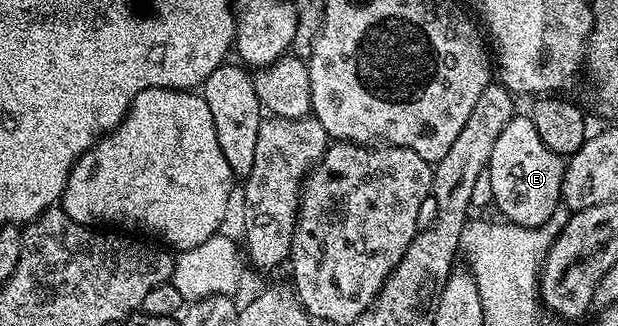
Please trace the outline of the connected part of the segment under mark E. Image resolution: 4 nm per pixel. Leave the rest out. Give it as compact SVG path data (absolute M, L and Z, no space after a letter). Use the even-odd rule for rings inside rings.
M517 114L511 122L507 122L507 126L503 126L503 132L495 141L487 169L487 181L493 191L493 200L502 212L500 215L506 221L521 227L538 228L551 218L557 204L562 203L564 173L562 157L543 146L532 119L528 115Z

